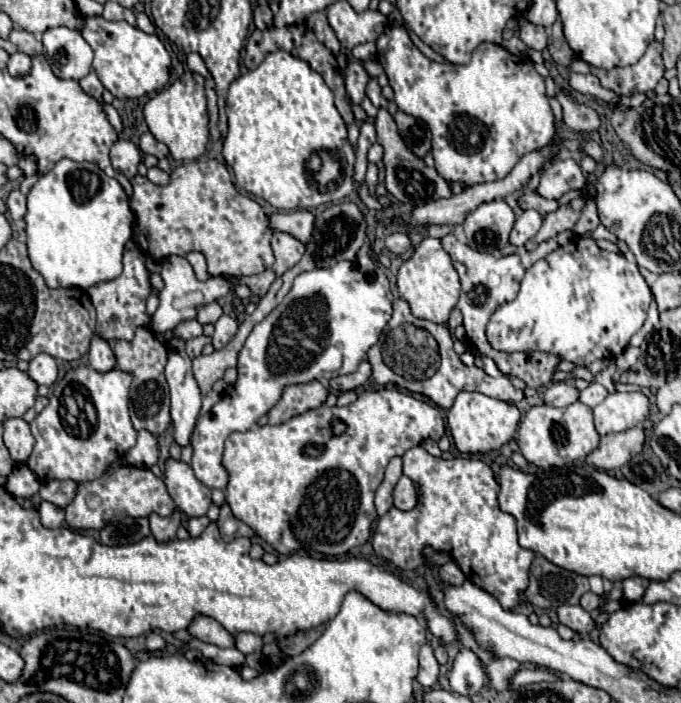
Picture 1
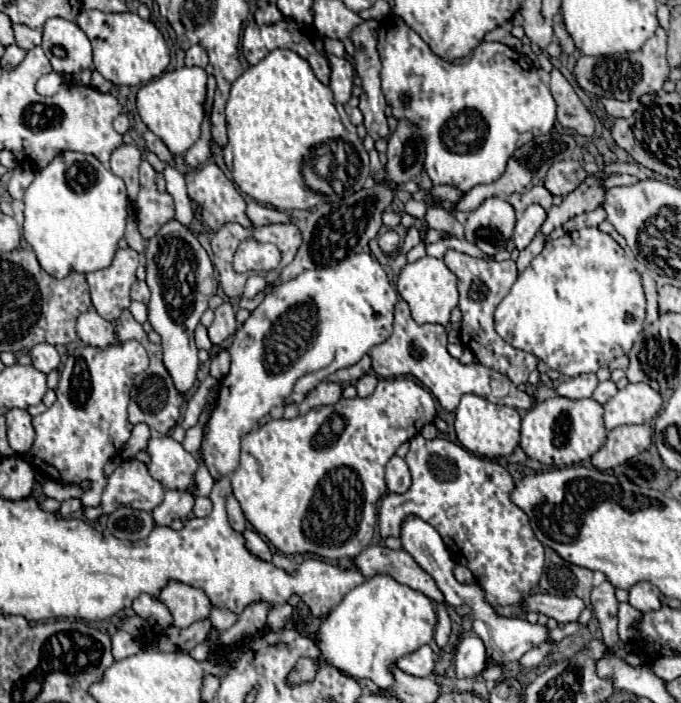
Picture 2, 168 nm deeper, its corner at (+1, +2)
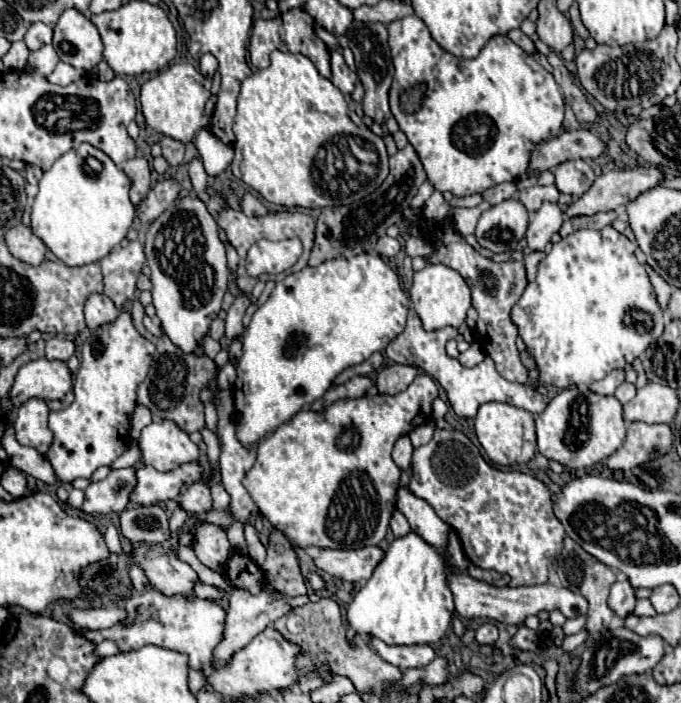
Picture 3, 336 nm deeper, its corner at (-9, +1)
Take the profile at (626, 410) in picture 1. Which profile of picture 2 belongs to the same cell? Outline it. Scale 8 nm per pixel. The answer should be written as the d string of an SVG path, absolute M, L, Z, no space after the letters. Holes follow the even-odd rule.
M627 384L609 402L603 404L605 428L613 430L625 424L645 424L657 416L661 396L647 384Z

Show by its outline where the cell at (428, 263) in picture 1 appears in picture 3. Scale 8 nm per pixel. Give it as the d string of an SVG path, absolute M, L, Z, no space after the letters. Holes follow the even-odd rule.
M427 265L425 269L417 271L413 277L413 285L411 285L411 305L415 309L415 313L421 317L423 327L427 331L435 331L441 327L459 327L461 323L465 323L465 313L471 307L471 291L469 285L465 283L465 279L449 269L447 265Z

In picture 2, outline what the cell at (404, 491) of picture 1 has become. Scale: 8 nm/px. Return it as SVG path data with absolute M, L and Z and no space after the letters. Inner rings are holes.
M393 456L387 462L385 484L387 484L389 492L393 492L393 494L401 494L401 492L409 490L409 486L411 486L411 474L409 474L409 468L407 468L407 464L405 464L403 458Z

